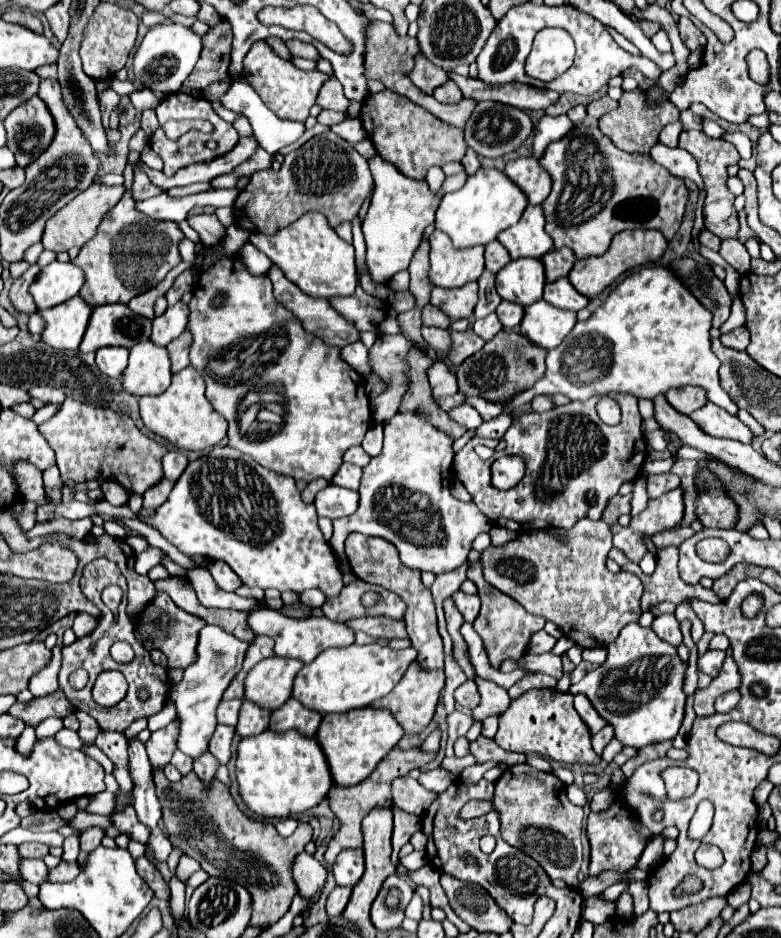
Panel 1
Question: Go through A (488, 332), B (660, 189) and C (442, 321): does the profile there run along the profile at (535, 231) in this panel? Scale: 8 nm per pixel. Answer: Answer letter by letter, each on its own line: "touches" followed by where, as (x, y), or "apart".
A: apart
B: touches (544, 227)
C: apart

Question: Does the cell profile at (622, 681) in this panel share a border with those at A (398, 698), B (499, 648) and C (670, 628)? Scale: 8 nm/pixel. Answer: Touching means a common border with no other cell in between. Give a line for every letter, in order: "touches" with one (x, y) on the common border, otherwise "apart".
A: apart
B: apart
C: touches (661, 638)

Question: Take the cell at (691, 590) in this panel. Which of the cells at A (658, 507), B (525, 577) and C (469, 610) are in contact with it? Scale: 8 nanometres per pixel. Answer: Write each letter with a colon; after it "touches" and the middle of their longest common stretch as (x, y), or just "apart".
A: touches (625, 554)
B: touches (641, 583)
C: apart

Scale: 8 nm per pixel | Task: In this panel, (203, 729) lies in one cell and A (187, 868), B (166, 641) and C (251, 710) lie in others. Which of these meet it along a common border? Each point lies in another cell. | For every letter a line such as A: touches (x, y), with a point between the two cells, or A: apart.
A: apart
B: touches (196, 647)
C: apart

